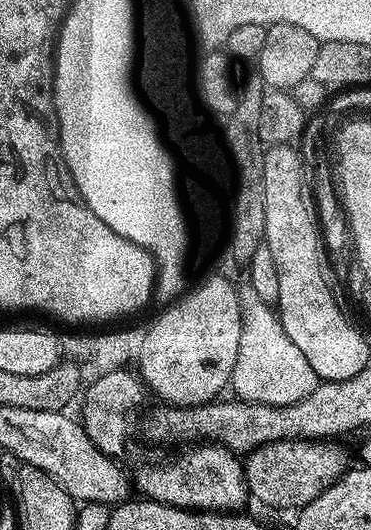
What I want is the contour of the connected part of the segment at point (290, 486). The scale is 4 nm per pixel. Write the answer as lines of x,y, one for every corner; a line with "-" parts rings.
290,439
270,443
250,452
245,459
247,490
250,498
267,507
280,507
287,511
309,505
313,497
321,497
329,485
339,478
340,468
335,468
335,447
331,441

